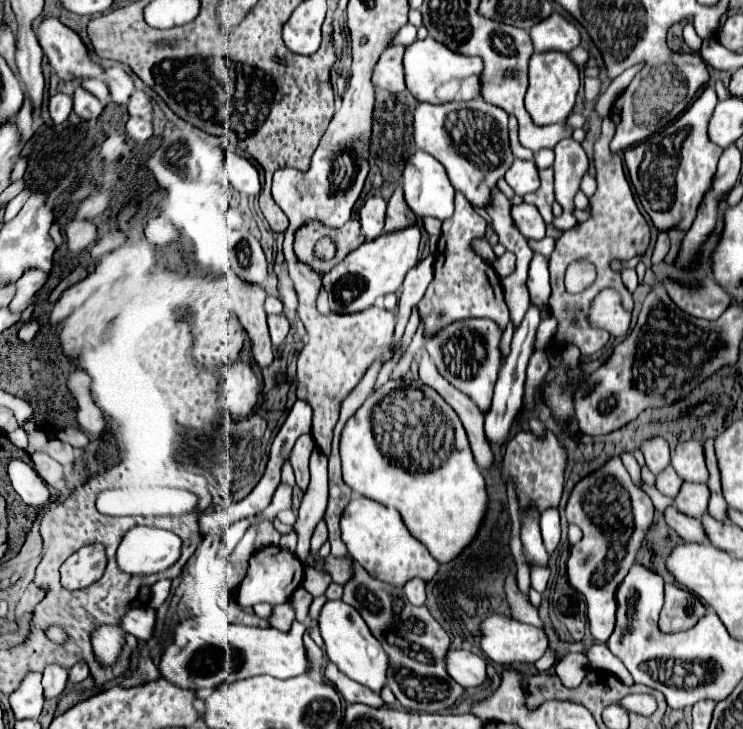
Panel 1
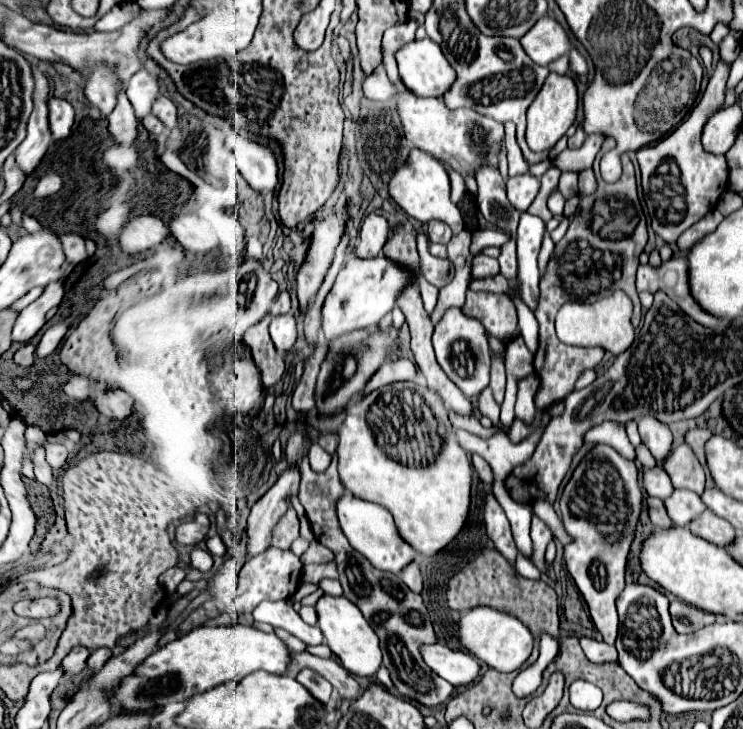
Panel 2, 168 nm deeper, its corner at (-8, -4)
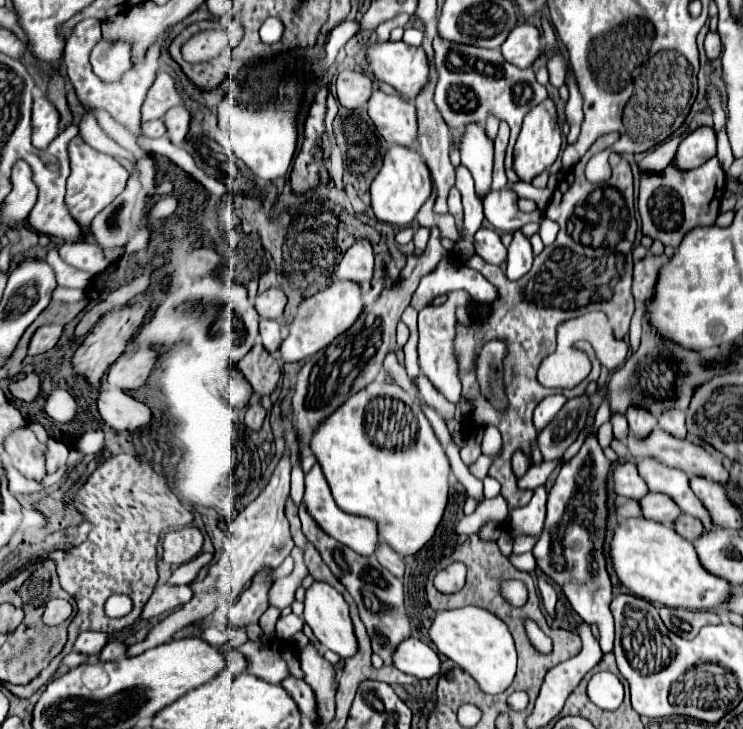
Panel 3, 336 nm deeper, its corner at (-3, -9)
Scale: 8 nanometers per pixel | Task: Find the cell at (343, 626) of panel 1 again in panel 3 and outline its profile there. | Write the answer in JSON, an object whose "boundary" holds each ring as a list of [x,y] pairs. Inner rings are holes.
{"boundary":[[[314,581],[314,585],[310,589],[306,589],[306,601],[304,601],[304,621],[310,625],[310,629],[314,631],[314,635],[318,637],[318,641],[338,653],[342,659],[350,659],[358,653],[358,639],[354,633],[354,625],[350,619],[350,607],[344,601],[344,597],[330,585]]]}

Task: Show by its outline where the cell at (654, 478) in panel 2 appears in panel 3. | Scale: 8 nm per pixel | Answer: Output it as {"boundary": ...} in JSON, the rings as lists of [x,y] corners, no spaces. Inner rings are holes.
{"boundary":[[[626,461],[626,463],[616,465],[614,473],[612,473],[612,483],[614,483],[614,491],[624,497],[642,499],[648,493],[648,485],[638,475],[634,461]]]}

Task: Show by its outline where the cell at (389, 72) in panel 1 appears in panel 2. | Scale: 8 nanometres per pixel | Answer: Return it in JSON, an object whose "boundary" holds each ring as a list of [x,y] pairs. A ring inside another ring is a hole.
{"boundary":[[[379,64],[373,74],[363,80],[363,94],[369,100],[391,100],[395,96],[395,86],[389,82],[383,64]]]}

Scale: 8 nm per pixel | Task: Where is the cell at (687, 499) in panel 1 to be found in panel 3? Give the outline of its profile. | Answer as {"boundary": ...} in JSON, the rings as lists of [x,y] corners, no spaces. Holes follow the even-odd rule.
{"boundary":[[[648,493],[646,497],[640,499],[640,507],[646,519],[654,519],[666,527],[674,525],[676,519],[682,515],[680,507],[674,505],[674,499],[662,493]]]}

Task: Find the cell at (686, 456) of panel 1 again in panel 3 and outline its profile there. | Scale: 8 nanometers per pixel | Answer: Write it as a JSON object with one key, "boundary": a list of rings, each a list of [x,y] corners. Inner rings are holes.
{"boundary":[[[652,457],[640,459],[636,465],[638,465],[638,473],[646,479],[650,491],[670,495],[684,513],[702,519],[704,527],[712,529],[710,527],[710,517],[704,513],[702,503],[692,493],[692,489],[690,489],[690,477],[684,471],[666,467],[662,461],[652,459]]]}

